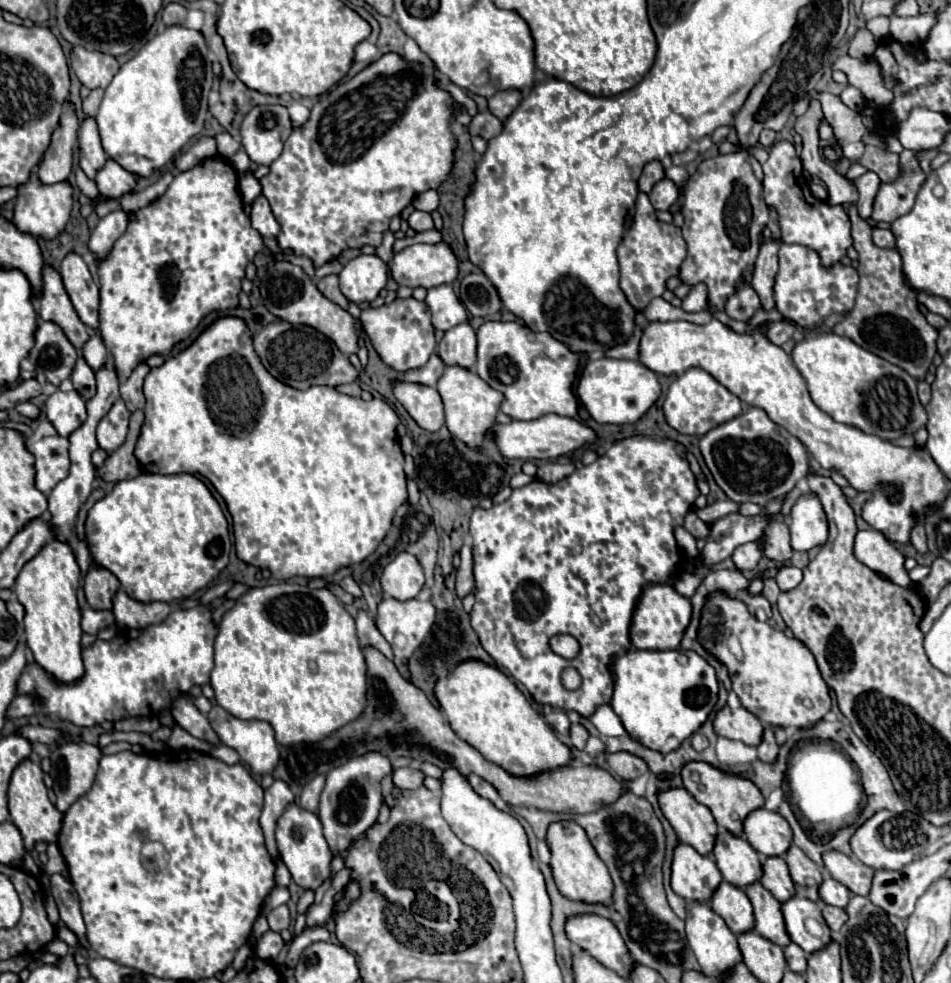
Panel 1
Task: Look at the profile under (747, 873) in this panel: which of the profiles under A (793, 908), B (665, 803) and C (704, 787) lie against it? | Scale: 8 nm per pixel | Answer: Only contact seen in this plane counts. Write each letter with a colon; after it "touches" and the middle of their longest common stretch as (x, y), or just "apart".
A: apart
B: touches (714, 842)
C: touches (730, 831)

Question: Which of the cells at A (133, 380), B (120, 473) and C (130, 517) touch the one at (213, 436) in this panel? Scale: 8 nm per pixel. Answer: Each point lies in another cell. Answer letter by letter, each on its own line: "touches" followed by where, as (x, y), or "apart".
A: touches (142, 389)
B: touches (136, 441)
C: touches (168, 474)

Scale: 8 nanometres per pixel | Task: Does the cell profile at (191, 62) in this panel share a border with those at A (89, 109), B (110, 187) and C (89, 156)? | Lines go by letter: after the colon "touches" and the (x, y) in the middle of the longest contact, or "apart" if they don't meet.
A: touches (100, 103)
B: touches (121, 166)
C: touches (100, 137)

